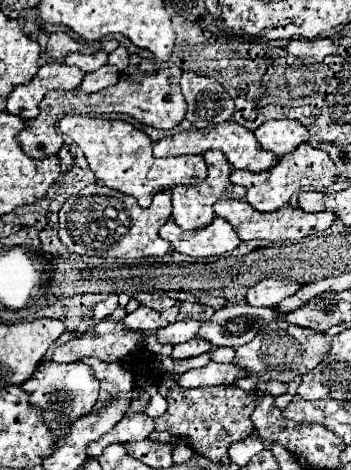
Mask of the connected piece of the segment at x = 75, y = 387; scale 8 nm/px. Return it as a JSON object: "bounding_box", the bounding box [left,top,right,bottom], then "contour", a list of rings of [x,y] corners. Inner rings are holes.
{"bounding_box":[21,362,99,444],"contour":[[[43,362],[41,368],[21,386],[29,396],[31,404],[43,410],[43,418],[47,426],[53,430],[57,444],[65,440],[69,426],[83,414],[87,414],[97,396],[99,396],[99,380],[95,378],[91,366],[75,362],[75,364],[57,364],[57,362]]]}

